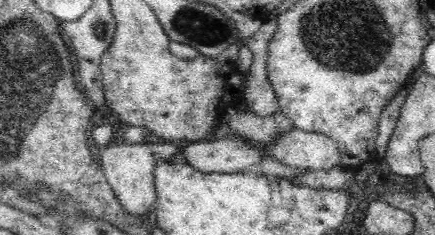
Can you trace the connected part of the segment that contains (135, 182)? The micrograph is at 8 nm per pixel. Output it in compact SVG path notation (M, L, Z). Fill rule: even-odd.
M149 139L144 143L111 144L105 147L101 153L101 169L104 170L105 178L110 188L115 192L122 208L135 216L147 217L154 213L157 201L156 185L154 184L154 169L156 161L169 159L179 149L179 144L162 142L157 139Z

